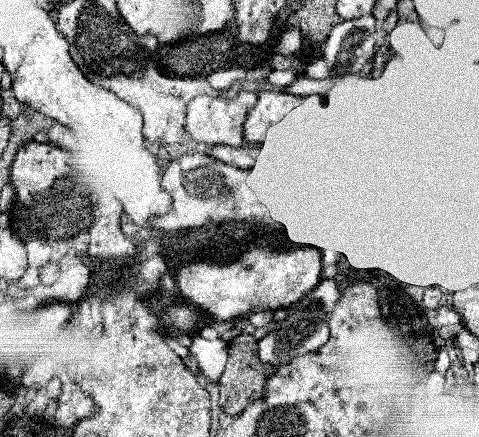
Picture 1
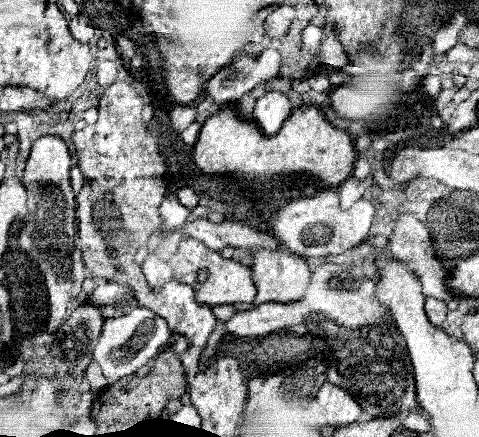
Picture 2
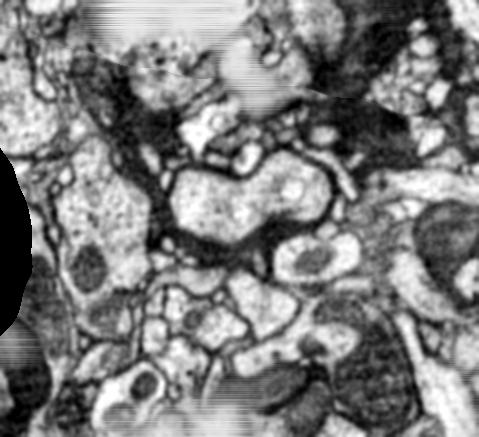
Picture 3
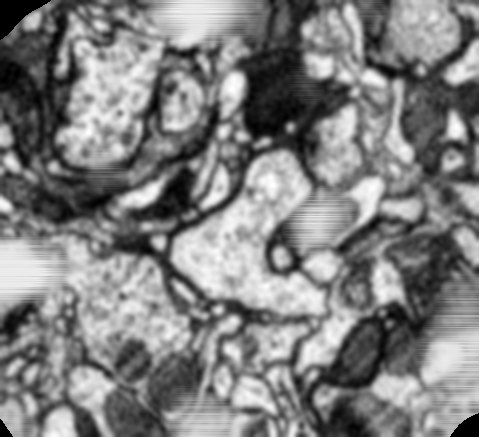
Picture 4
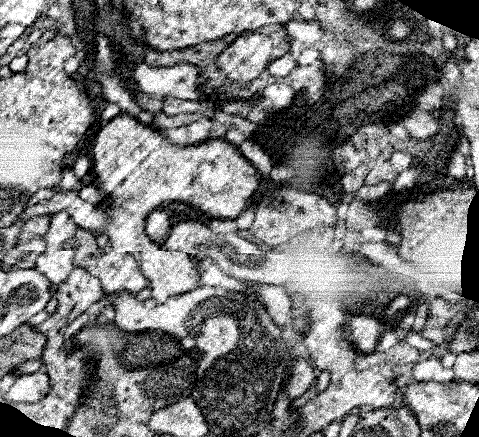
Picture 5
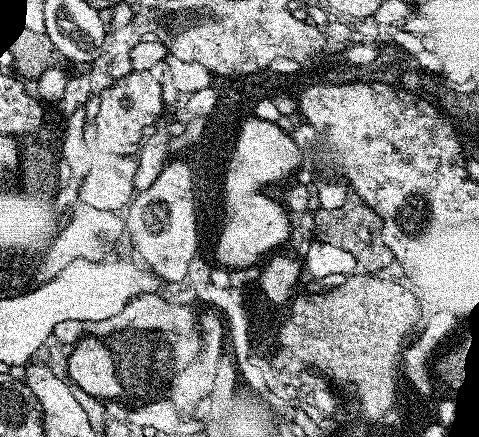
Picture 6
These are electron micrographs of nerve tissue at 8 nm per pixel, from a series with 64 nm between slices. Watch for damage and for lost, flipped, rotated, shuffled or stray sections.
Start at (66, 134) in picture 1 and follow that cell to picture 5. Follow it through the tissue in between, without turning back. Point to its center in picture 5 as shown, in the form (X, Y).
(304, 376)

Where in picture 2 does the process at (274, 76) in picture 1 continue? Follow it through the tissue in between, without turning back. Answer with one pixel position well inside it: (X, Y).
(367, 357)

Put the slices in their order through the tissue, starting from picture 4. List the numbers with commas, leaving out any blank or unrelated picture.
4, 5, 3, 2, 6, 1

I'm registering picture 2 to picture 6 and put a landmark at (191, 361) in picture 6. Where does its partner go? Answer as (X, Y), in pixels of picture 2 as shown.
(449, 180)

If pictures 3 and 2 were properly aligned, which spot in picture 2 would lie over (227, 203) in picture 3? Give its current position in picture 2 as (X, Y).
(249, 161)

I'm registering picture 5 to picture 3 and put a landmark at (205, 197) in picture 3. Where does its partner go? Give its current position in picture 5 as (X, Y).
(136, 145)

